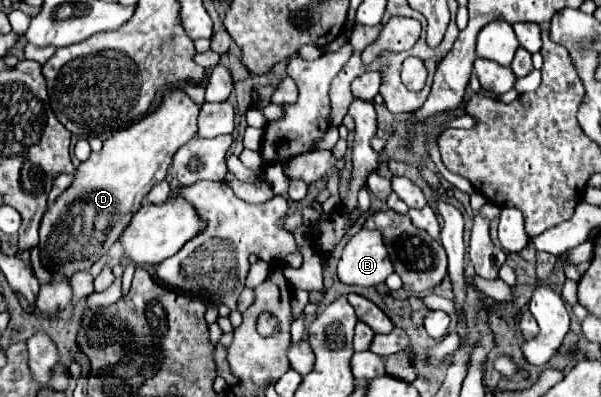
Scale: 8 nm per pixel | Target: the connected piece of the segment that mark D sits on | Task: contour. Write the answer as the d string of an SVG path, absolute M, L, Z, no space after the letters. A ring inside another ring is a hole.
M181 89L175 91L165 91L161 107L139 119L127 129L117 131L111 135L99 153L91 153L87 161L83 161L77 167L75 181L71 187L67 187L55 203L49 205L47 213L43 215L41 227L39 227L39 251L41 251L41 263L43 267L53 273L53 275L65 275L71 277L77 271L89 269L99 255L105 255L109 247L119 239L121 231L127 227L131 215L141 207L143 197L151 191L153 185L161 183L169 171L171 159L177 153L179 147L183 147L187 141L191 141L197 133L197 115L199 115L199 105L195 105L189 95Z

